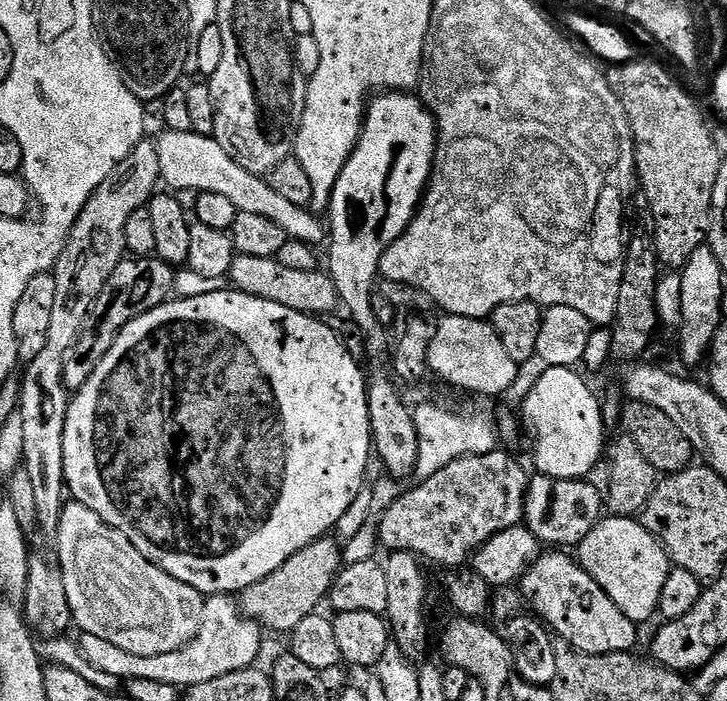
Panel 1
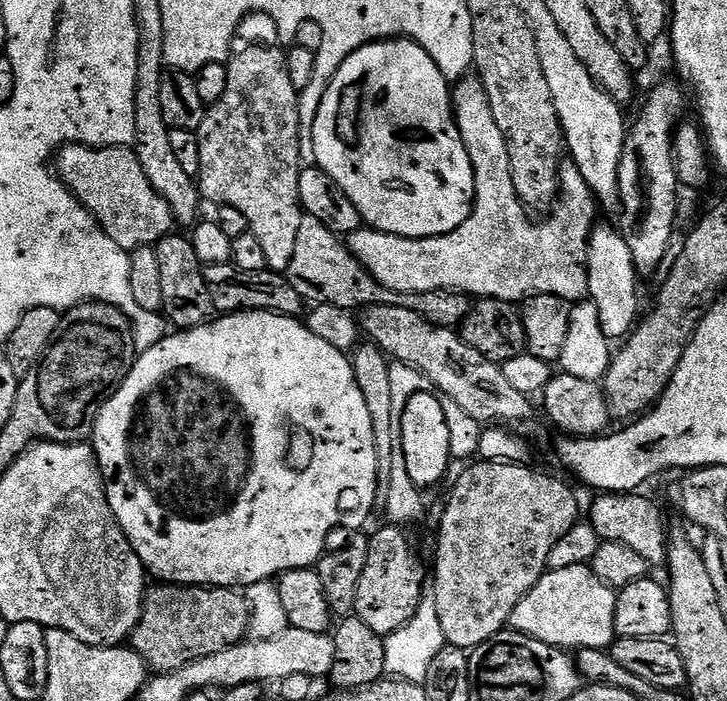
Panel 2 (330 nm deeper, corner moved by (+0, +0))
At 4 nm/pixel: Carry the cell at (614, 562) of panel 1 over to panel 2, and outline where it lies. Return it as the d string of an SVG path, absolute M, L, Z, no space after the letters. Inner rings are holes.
M588 564L545 572L512 611L511 627L556 648L607 649L617 639L616 592L596 577Z

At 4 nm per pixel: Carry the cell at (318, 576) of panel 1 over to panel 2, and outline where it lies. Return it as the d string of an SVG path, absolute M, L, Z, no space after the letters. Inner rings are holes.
M163 582L155 586L147 589L144 612L130 637L131 648L144 658L153 673L173 672L190 662L233 648L249 635L252 606L243 591Z

